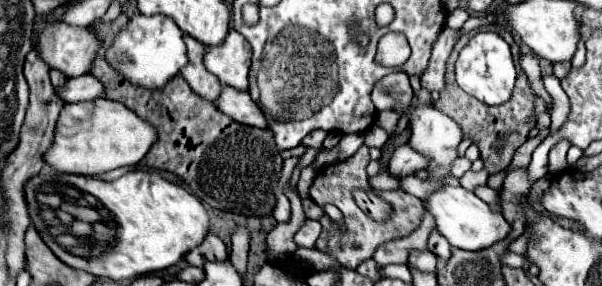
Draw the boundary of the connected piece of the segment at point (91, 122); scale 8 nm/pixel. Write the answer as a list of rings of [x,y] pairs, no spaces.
[[[95,98],[89,102],[65,104],[57,126],[51,148],[43,154],[43,160],[57,172],[97,176],[121,166],[135,166],[155,142],[155,130],[151,124],[137,118],[127,106],[107,100]]]

